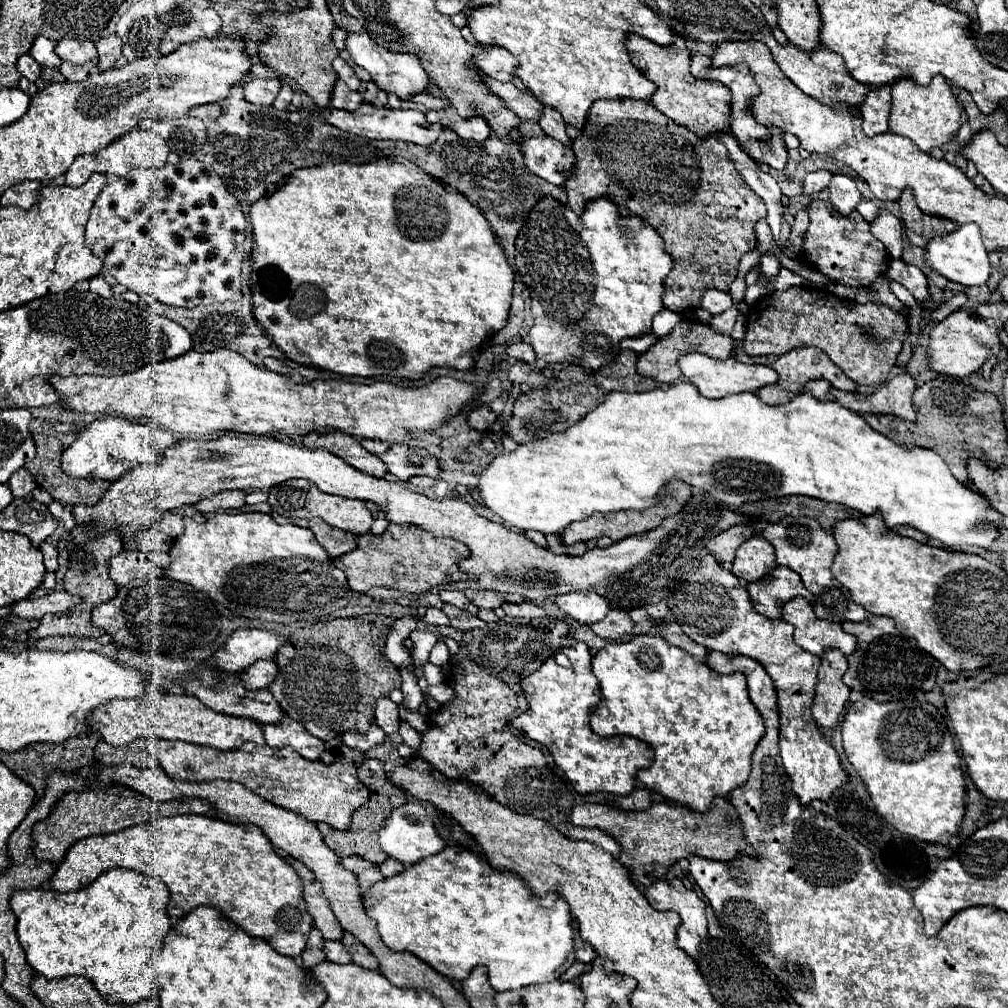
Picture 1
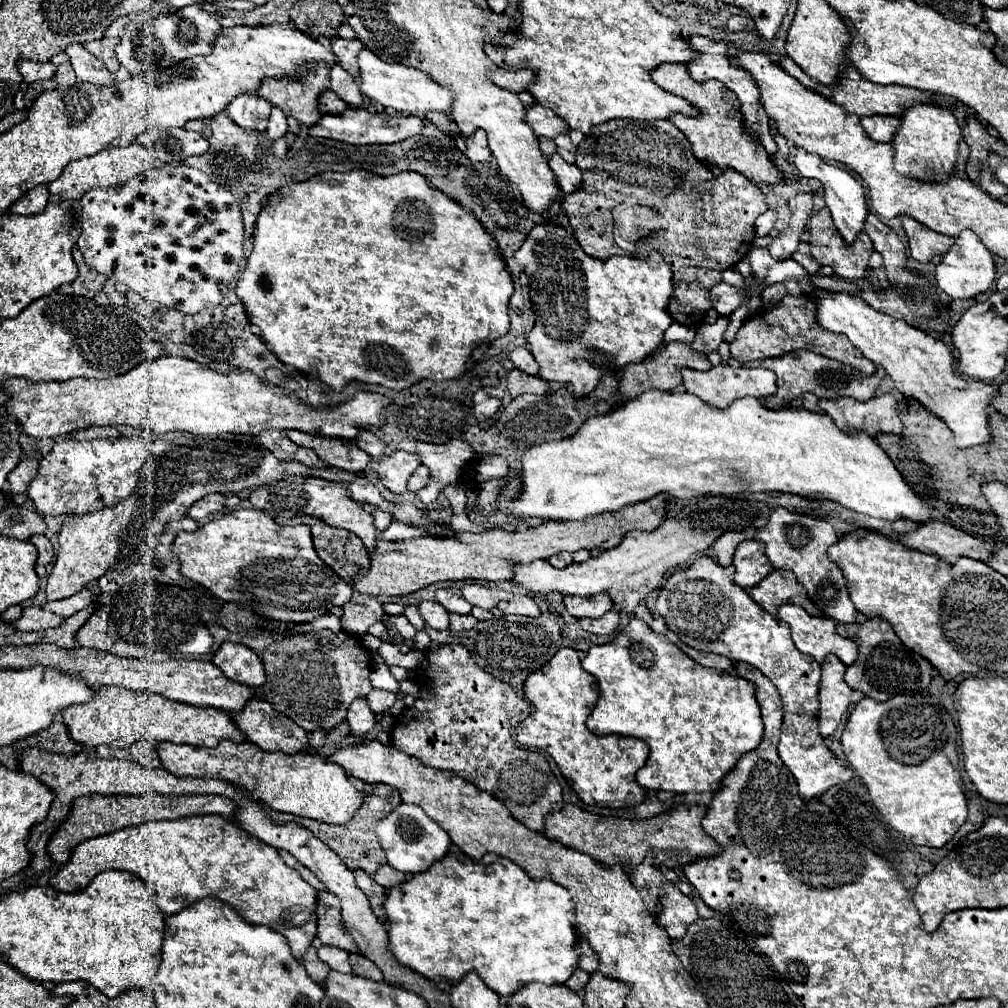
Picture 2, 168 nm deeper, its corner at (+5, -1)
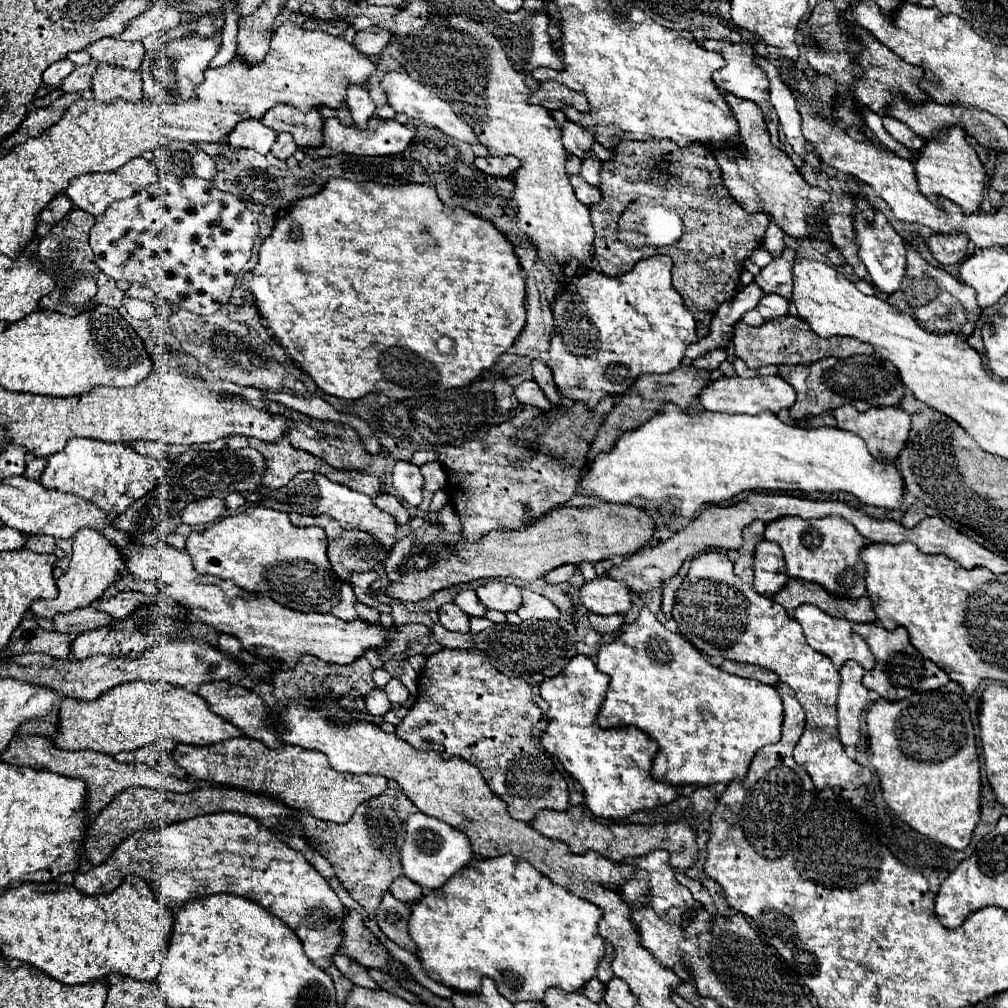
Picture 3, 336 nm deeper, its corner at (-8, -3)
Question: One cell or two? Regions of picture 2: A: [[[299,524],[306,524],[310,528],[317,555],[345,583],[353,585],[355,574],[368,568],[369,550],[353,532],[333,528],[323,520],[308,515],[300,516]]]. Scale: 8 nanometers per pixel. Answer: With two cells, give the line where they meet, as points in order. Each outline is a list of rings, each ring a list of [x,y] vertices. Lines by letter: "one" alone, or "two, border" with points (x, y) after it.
A: one

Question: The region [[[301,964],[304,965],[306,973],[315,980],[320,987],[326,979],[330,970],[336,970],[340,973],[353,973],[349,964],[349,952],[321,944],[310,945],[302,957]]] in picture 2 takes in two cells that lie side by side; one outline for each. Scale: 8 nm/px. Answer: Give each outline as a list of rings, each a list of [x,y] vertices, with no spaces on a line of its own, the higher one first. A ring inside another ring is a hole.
[[[318,944],[309,946],[308,950],[302,957],[301,964],[304,965],[306,973],[308,973],[308,975],[310,975],[310,977],[312,977],[320,987],[323,987],[326,975],[331,969],[325,963],[322,963],[320,958],[318,958],[317,947]]]
[[[318,944],[317,954],[321,962],[329,966],[331,970],[345,974],[353,973],[349,964],[349,952],[346,952],[346,950]]]

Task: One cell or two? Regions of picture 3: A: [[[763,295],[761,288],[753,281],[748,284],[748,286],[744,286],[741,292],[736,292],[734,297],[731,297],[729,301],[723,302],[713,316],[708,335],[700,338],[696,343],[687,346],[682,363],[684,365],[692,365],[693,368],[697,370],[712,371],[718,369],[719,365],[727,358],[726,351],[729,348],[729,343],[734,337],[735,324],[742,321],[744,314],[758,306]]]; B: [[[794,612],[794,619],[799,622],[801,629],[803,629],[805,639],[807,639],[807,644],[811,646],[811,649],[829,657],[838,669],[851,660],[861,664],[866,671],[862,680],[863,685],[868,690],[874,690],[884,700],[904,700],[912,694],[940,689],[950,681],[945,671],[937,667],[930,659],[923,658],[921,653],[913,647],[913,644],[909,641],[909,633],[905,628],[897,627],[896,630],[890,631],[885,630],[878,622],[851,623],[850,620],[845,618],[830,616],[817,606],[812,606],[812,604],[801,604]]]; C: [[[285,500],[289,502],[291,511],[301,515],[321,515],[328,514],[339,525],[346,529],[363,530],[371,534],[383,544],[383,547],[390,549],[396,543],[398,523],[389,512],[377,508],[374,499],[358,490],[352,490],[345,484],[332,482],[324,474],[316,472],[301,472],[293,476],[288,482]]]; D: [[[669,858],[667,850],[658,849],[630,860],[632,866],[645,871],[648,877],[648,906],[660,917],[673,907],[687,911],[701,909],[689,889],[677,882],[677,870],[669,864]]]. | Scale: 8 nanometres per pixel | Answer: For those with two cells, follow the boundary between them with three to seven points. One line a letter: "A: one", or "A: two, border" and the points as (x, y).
A: two, border (725, 351), (722, 348), (708, 351), (697, 357), (692, 364)
B: two, border (852, 623), (852, 629), (866, 643), (875, 660), (873, 667), (866, 671)
C: one
D: one

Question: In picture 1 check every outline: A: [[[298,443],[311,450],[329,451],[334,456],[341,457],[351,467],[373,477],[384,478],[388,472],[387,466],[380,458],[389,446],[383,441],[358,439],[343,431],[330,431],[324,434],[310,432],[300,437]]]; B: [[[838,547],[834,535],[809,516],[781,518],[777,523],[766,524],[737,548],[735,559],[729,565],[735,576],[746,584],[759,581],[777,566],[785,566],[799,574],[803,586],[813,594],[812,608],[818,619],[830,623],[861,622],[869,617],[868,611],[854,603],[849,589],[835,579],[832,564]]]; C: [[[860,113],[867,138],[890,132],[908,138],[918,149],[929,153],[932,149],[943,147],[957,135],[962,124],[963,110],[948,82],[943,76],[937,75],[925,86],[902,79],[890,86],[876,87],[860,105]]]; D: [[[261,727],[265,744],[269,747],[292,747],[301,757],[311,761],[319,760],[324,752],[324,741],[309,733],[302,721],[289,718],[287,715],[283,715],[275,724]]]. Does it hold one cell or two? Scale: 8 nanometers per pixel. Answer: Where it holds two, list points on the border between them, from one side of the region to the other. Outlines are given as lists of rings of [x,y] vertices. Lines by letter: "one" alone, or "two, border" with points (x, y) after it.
A: two, border (360, 439), (359, 443), (361, 445), (379, 456)
B: two, border (759, 532), (774, 549), (775, 561), (778, 565)
C: two, border (890, 86), (891, 107), (888, 116), (888, 129), (890, 131)
D: one

